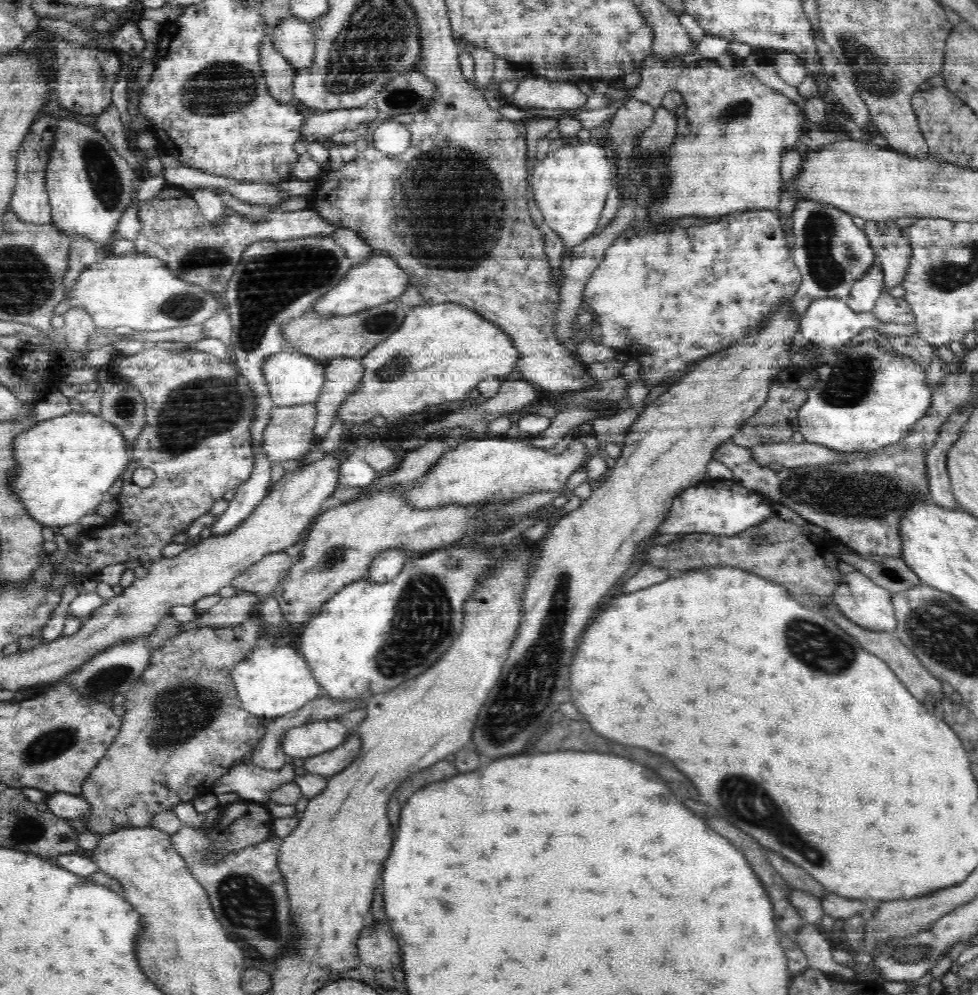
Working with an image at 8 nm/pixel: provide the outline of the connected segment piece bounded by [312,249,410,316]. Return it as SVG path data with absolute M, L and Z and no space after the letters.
M372 249L370 256L362 264L354 264L346 276L319 298L313 308L327 316L350 316L351 313L362 312L366 308L374 308L390 301L397 300L406 287L410 286L408 272L397 264L389 254Z

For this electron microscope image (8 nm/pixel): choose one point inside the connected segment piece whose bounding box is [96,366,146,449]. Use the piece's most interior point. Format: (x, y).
(122, 405)

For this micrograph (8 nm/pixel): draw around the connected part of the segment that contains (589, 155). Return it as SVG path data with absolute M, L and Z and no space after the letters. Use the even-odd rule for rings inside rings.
M574 141L539 160L529 178L532 194L544 216L545 228L560 235L565 247L576 247L589 238L600 220L606 196L615 184L615 173L608 166L609 151L599 141Z

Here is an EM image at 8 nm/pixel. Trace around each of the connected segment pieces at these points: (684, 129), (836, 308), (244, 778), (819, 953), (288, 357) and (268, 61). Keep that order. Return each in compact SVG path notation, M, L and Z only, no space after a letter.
M651 56L644 61L641 81L635 88L608 87L606 106L634 99L656 110L661 95L670 91L683 96L684 107L678 113L674 142L670 150L665 150L672 170L666 198L656 198L654 208L646 208L651 223L680 216L721 217L754 209L778 212L782 190L778 187L780 152L782 148L793 148L805 130L806 116L795 102L763 84L742 65L726 70L716 60L702 59L688 68L684 59L666 59L662 63L662 59Z
M816 298L812 300L806 312L802 315L801 332L802 342L810 342L821 350L836 349L837 347L847 345L854 339L856 334L862 333L865 328L874 328L881 334L891 337L911 338L915 334L915 324L896 324L895 322L878 322L871 312L854 312L840 298Z
M287 756L284 768L279 771L266 771L243 760L228 768L228 772L216 780L212 792L215 794L236 792L240 800L267 803L268 794L272 790L292 782L295 776L290 756Z
M804 923L799 934L794 937L806 955L808 967L822 969L822 972L834 972L845 978L855 976L858 969L853 965L846 966L833 960L831 945L822 933L820 926Z
M296 350L276 352L274 356L268 356L262 364L262 372L268 385L268 390L275 407L294 406L296 404L310 404L317 401L324 388L326 380L325 363L308 357Z
M272 33L268 34L260 48L260 66L268 91L277 102L294 103L293 84L297 71L272 45Z

